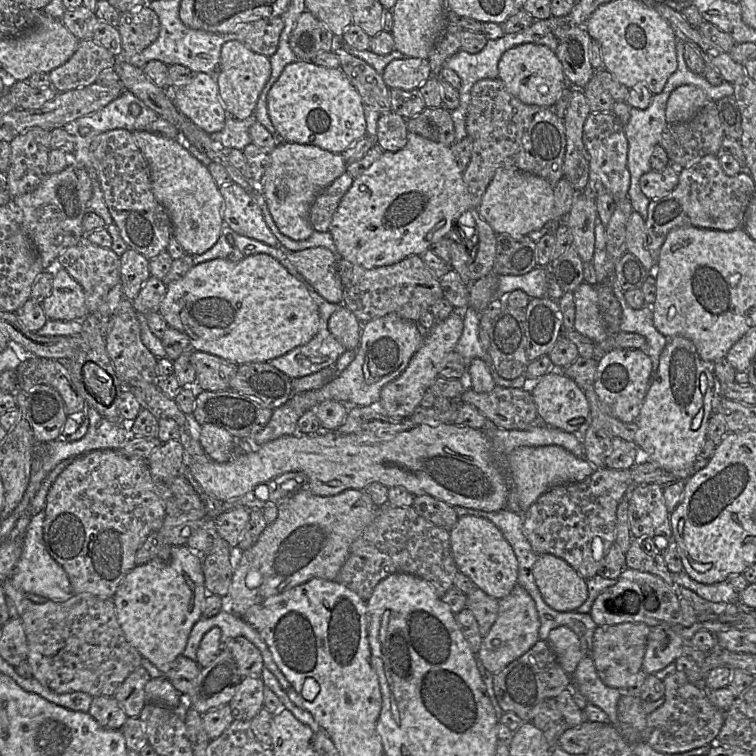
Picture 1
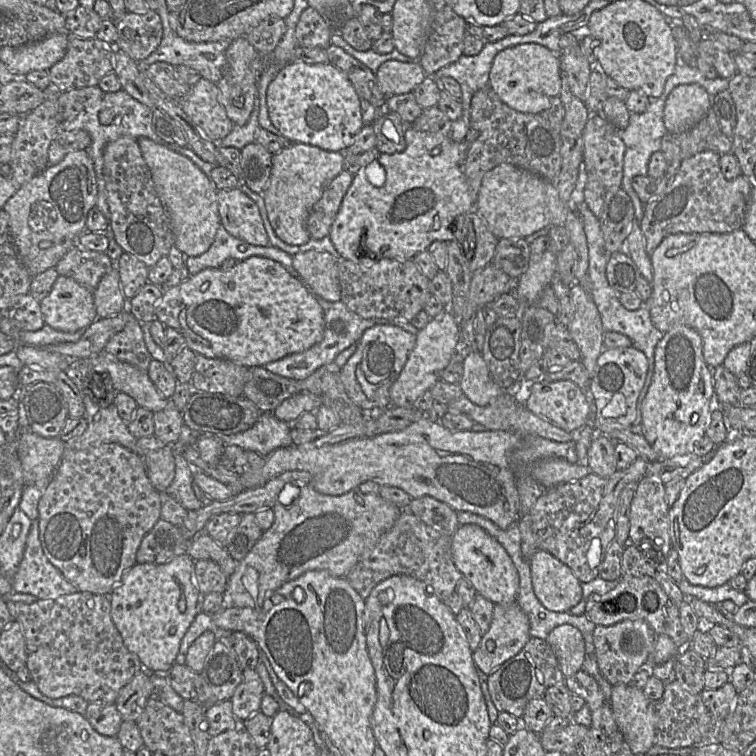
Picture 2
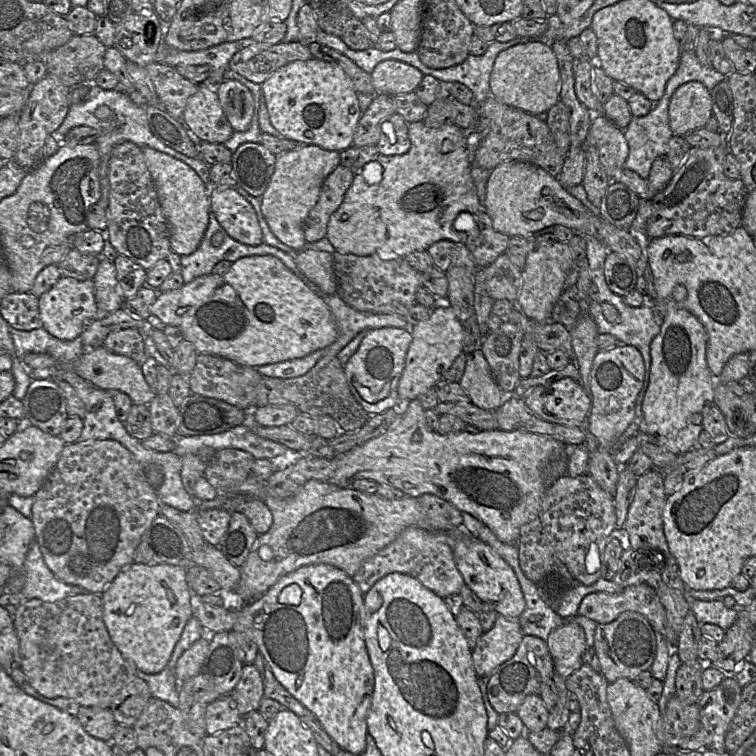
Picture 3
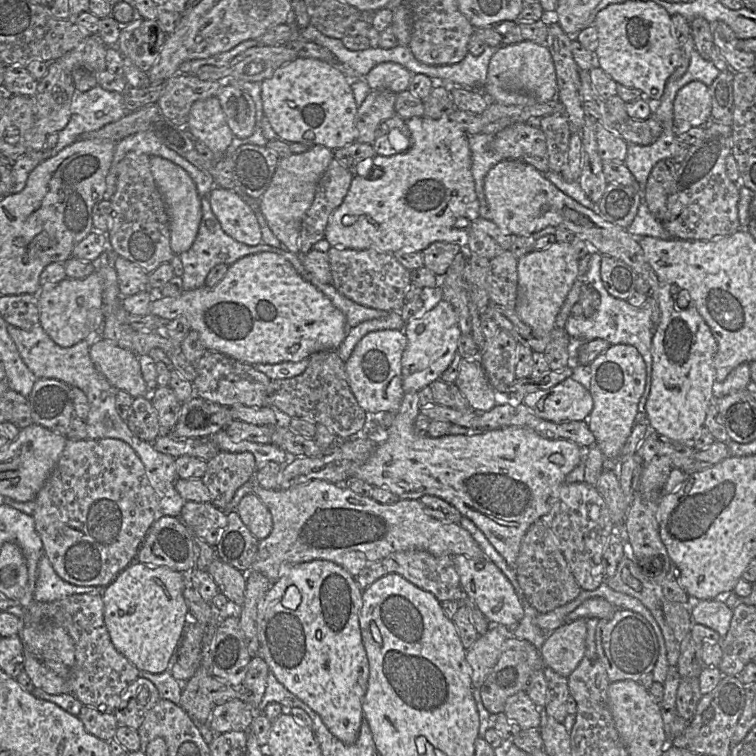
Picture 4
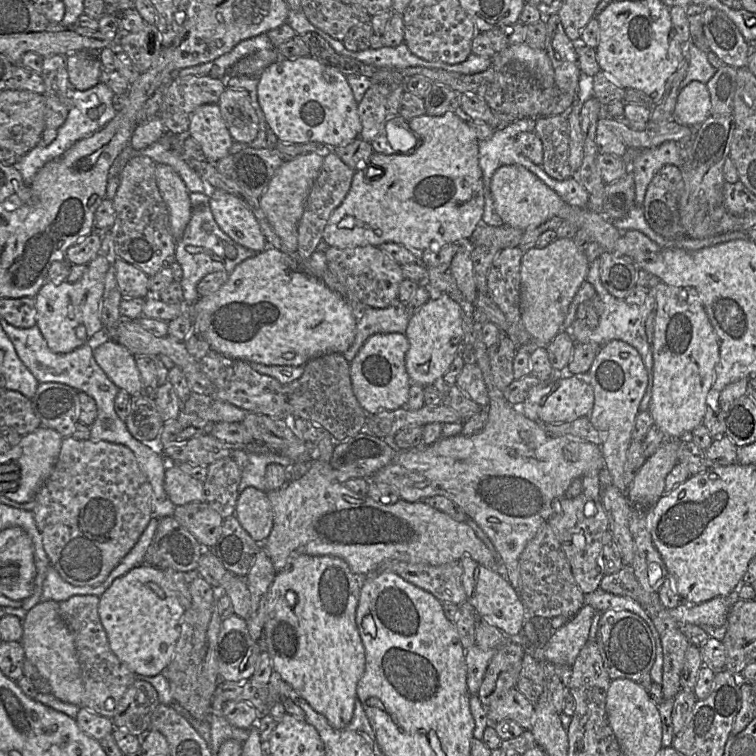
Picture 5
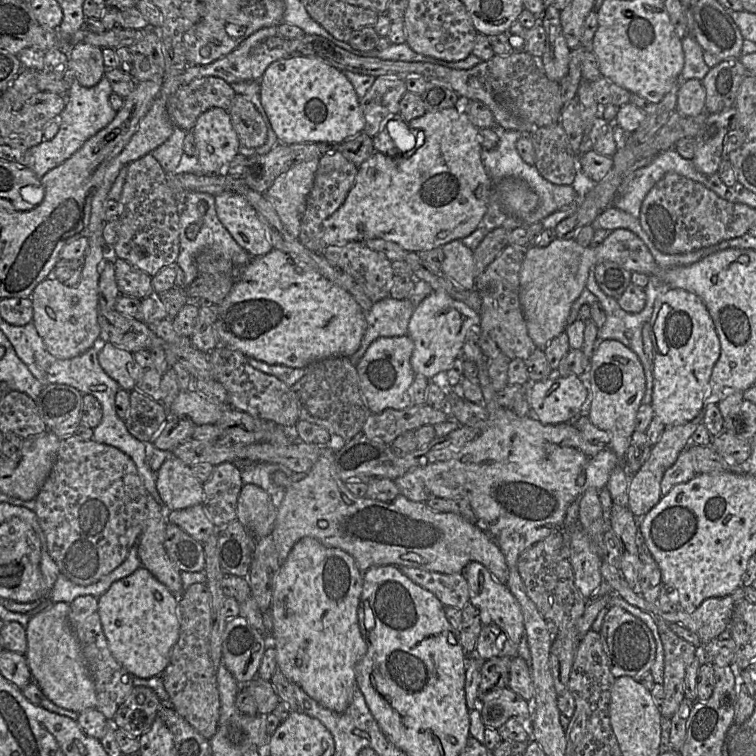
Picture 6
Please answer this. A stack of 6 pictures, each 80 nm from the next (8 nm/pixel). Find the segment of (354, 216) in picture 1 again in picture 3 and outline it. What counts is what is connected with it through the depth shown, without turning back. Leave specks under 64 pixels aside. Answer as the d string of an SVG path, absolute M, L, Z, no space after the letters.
M423 121L408 123L408 136L410 139L409 150L401 155L382 155L378 154L377 162L383 167L383 177L379 183L368 184L362 173L356 173L353 181L346 191L343 201L339 208L330 216L327 225L326 237L334 246L335 250L341 254L355 254L359 256L367 256L377 254L384 260L392 260L395 258L404 258L407 254L414 251L426 251L433 243L440 240L450 240L455 243L461 243L463 234L456 231L453 227L455 218L462 212L476 214L480 211L480 202L471 175L471 164L469 162L468 138L465 131L456 124L444 125L437 128L426 126Z

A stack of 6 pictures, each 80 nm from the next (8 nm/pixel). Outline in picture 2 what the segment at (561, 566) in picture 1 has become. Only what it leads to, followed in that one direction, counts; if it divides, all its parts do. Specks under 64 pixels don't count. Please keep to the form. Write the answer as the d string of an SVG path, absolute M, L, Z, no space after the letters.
M540 550L530 559L534 592L554 612L569 612L582 599L582 583L573 571L551 553Z

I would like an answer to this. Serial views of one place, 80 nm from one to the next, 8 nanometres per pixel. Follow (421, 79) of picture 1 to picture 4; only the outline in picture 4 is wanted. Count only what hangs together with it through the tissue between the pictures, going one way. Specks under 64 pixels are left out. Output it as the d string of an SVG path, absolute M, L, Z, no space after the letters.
M383 62L373 67L364 77L373 89L386 89L394 93L408 90L413 74L405 67L394 62Z

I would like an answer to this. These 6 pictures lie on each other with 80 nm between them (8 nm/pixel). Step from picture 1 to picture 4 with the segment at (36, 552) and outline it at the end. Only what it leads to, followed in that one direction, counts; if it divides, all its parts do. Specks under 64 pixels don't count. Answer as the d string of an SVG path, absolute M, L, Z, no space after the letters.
M43 554L38 562L34 600L38 602L53 602L72 594L102 594L104 588L99 586L77 586L64 581L57 575L48 557Z

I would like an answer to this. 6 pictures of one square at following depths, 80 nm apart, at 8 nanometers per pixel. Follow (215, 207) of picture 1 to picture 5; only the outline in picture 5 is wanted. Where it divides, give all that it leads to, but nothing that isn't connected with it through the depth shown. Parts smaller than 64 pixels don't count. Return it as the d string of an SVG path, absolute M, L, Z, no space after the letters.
M156 164L156 183L167 205L171 233L177 242L191 219L190 192L179 174L167 164Z

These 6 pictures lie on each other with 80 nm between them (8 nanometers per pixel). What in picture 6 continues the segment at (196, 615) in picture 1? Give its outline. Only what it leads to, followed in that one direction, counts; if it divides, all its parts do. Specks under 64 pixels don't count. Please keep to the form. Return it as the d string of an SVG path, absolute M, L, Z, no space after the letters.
M145 567L113 582L98 598L98 613L113 657L133 676L151 678L162 675L177 643L180 623L178 598Z

